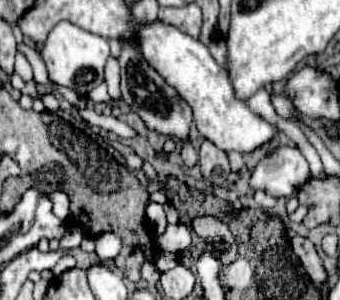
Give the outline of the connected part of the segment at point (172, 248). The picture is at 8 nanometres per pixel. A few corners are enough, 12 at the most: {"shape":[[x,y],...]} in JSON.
{"shape":[[168,224],[162,250],[180,254],[192,242],[184,224]]}

